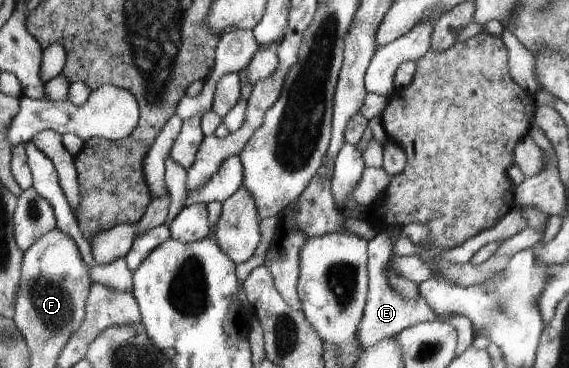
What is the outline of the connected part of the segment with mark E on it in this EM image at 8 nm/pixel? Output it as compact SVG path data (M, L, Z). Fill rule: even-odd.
M377 233L368 241L368 296L365 304L364 325L357 330L359 346L365 350L380 340L385 340L399 334L405 328L427 321L441 321L435 312L425 304L425 298L417 295L413 300L403 298L397 290L391 288L390 278L385 274L385 268L391 258L391 242L385 234Z

